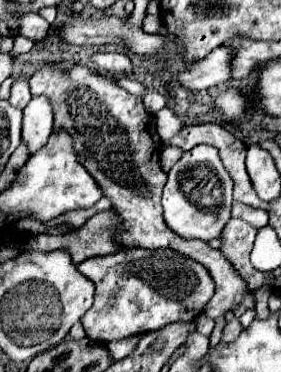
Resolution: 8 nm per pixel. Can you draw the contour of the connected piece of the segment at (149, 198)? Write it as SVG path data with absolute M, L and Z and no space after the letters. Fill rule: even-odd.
M40 63L36 67L30 77L30 91L32 95L50 97L54 107L54 127L64 127L74 137L78 161L96 179L104 195L110 197L112 207L118 209L122 219L122 229L118 233L120 243L144 249L168 247L200 261L216 283L216 291L204 311L206 317L218 319L232 307L240 305L250 289L222 251L212 249L206 241L182 239L164 223L160 197L166 173L156 161L152 161L160 153L162 141L156 133L156 119L146 111L142 99L118 87L114 81L96 75L94 69L72 67L70 71L60 71L54 63Z

